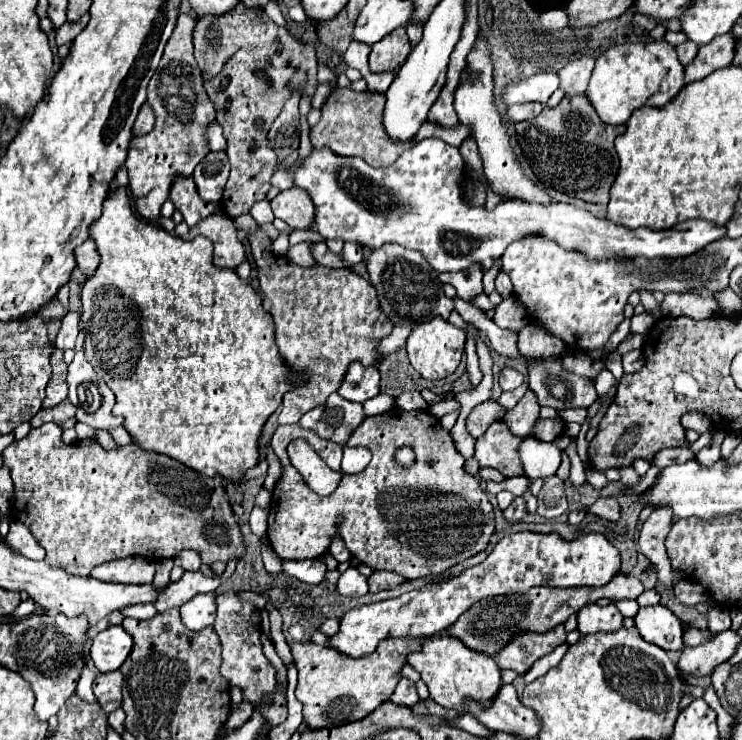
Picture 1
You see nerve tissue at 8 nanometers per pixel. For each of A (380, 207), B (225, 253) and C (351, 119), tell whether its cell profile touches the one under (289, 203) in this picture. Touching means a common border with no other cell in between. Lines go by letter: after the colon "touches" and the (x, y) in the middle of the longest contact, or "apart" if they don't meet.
A: touches (312, 203)
B: apart
C: apart

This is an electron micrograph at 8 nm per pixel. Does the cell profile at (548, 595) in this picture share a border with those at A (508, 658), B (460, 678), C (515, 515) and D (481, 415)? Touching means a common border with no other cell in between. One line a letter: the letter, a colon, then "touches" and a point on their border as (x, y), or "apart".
A: touches (527, 632)
B: touches (468, 648)
C: apart
D: apart

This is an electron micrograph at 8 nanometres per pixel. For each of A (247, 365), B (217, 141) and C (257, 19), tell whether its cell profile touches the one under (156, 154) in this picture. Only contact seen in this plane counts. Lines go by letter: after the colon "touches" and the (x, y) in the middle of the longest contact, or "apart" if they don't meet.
A: touches (146, 220)
B: touches (207, 134)
C: touches (201, 71)

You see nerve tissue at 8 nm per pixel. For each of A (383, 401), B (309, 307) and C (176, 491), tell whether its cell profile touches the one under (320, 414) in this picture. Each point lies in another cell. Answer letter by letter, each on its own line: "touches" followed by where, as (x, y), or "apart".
A: touches (364, 411)
B: touches (316, 406)
C: apart

